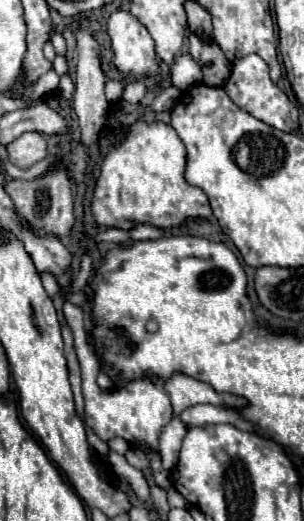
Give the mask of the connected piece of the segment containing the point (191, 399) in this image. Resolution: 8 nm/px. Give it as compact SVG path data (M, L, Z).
M172 375L168 381L158 381L158 379L152 379L154 383L160 383L166 393L170 395L170 401L172 401L172 407L174 407L174 417L180 417L180 413L192 405L198 405L198 403L210 403L210 405L222 405L222 407L242 407L246 405L244 399L240 397L234 397L234 395L220 395L216 393L210 385L198 381L198 379L192 379L188 375Z

